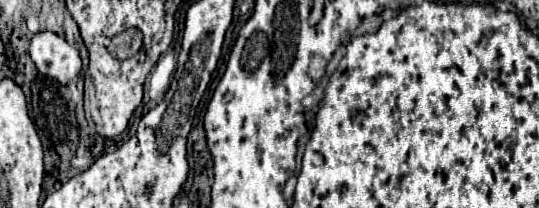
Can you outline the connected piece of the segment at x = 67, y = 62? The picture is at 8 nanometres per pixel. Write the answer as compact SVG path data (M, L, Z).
M42 31L32 37L30 57L40 73L54 77L62 85L72 83L82 73L82 59L78 49L70 47L62 37L50 31Z

